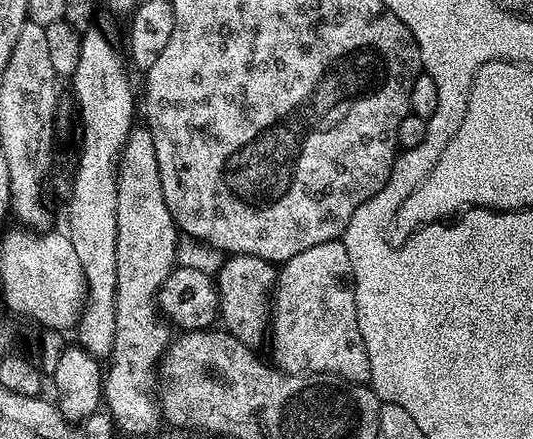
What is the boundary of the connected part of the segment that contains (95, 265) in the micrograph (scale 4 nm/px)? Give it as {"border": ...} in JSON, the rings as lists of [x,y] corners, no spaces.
{"border":[[[98,29],[82,32],[79,41],[77,69],[69,77],[75,90],[75,103],[79,106],[79,119],[83,122],[83,144],[79,147],[79,164],[75,167],[75,184],[71,187],[71,204],[67,207],[67,226],[65,232],[71,239],[78,260],[84,269],[86,299],[79,314],[77,332],[78,346],[85,348],[96,359],[103,361],[113,349],[113,337],[117,333],[117,177],[119,176],[119,155],[131,128],[137,111],[137,95],[131,92],[127,71],[119,51],[102,35]]]}

